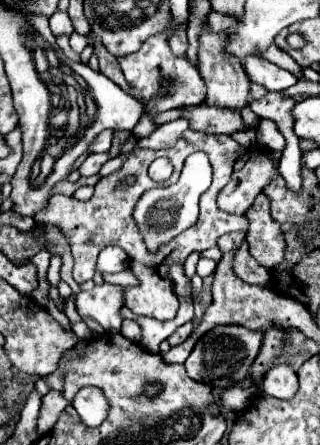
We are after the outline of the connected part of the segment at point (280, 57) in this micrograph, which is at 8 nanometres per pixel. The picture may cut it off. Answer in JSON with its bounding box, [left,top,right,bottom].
[264,46,302,78]

